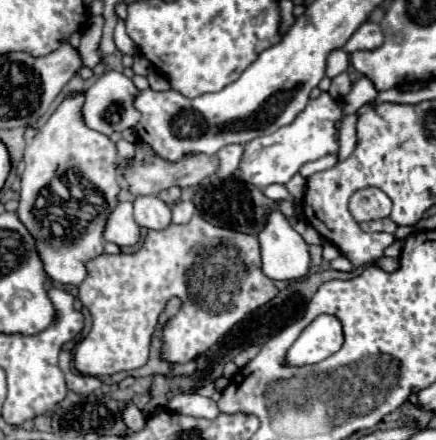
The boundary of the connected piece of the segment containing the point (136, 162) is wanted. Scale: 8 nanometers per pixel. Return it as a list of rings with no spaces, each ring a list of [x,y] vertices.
[[[136,141],[134,147],[136,147],[134,157],[128,161],[122,161],[118,165],[120,177],[124,179],[124,185],[128,187],[128,191],[132,195],[158,195],[160,191],[164,191],[172,185],[178,185],[178,187],[198,185],[204,177],[212,175],[218,165],[218,159],[208,157],[208,155],[184,155],[178,163],[166,163],[166,159],[158,159],[158,155],[154,155],[154,151],[150,151],[150,147],[146,147],[146,143]]]

